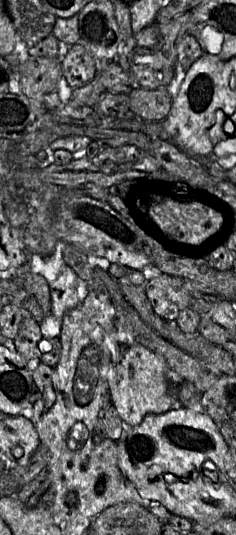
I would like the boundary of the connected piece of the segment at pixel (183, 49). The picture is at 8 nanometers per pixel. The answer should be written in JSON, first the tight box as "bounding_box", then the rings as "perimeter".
{"bounding_box":[167,34,204,98],"perimeter":[[[191,34],[185,35],[178,44],[178,58],[175,64],[175,74],[167,86],[172,98],[176,98],[179,89],[192,64],[204,54],[204,50],[197,38]]]}

